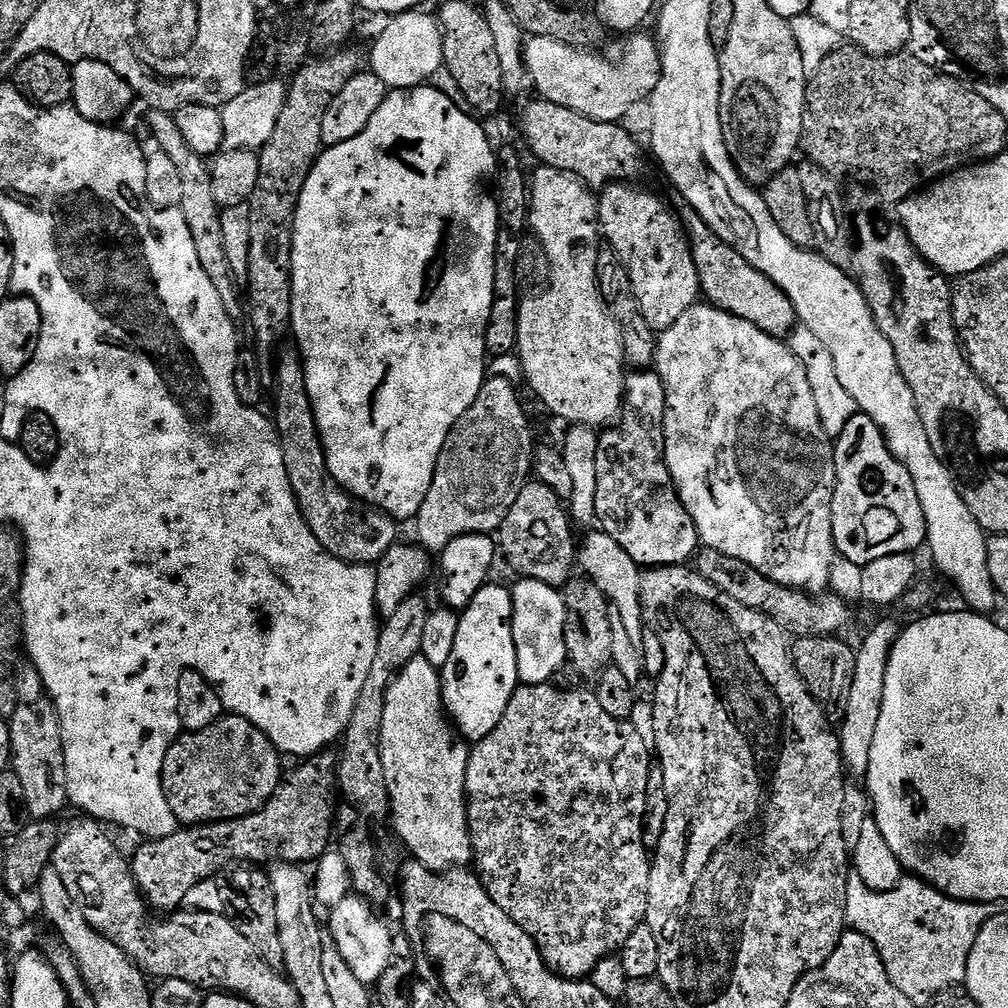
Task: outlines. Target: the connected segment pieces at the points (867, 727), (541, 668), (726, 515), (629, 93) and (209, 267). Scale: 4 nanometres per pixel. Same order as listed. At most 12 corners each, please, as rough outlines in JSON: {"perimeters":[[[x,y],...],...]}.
{"perimeters":[[[876,625],[855,649],[854,682],[838,726],[847,775],[867,777],[902,631]],[[537,580],[511,585],[520,684],[565,667],[563,595]],[[659,333],[664,461],[707,547],[829,587],[836,449],[783,339]],[[644,30],[603,60],[566,42],[524,45],[543,99],[611,124],[660,81]],[[171,112],[147,113],[155,147],[182,178],[181,214],[222,306],[240,300],[222,246],[212,174]]]}

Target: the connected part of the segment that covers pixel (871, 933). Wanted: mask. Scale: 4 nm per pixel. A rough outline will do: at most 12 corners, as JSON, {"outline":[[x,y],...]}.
{"outline":[[848,873],[846,920],[910,1002],[964,984],[998,908]]}

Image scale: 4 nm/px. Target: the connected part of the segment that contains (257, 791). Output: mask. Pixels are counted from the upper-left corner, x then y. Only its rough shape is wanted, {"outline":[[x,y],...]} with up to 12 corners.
{"outline":[[246,718],[177,736],[162,766],[177,825],[238,820],[282,760]]}

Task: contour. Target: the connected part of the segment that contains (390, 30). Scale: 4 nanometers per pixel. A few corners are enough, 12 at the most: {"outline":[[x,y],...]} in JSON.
{"outline":[[424,10],[393,15],[370,70],[390,90],[419,88],[444,62]]}

